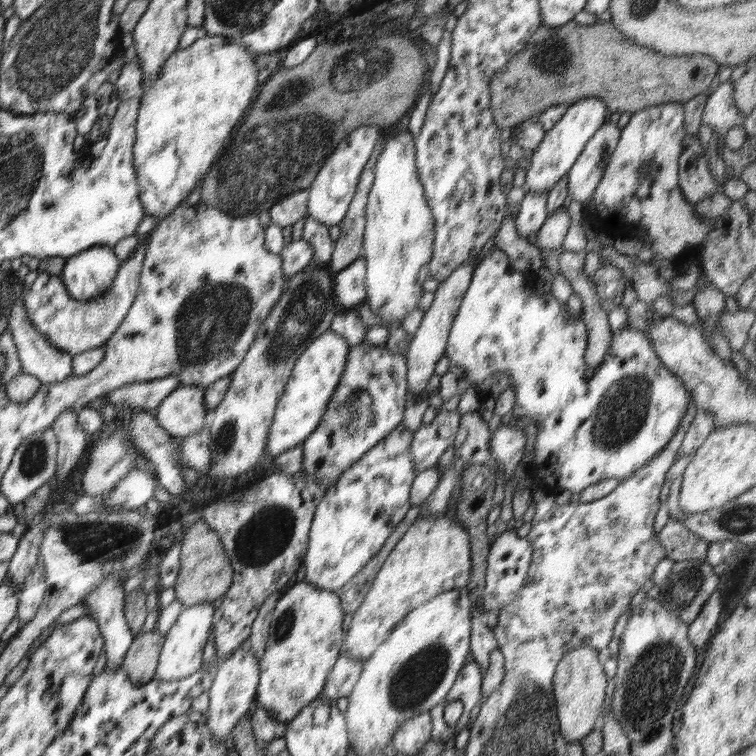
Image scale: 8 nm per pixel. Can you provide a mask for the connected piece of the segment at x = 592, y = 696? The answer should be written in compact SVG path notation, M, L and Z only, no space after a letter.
M588 646L571 650L560 660L553 681L553 695L557 707L559 729L568 743L588 736L604 713L608 678L602 667L602 653Z

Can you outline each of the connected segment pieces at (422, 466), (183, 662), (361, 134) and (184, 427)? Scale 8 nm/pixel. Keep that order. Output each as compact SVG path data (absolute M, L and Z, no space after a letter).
M454 411L438 412L434 420L420 426L413 433L410 452L417 474L437 466L440 456L452 445L458 432L461 414Z
M214 602L198 603L192 607L183 608L174 626L169 628L165 636L159 661L155 670L155 679L174 681L187 678L200 670L203 663L203 650L209 639L209 631L214 626Z
M376 126L360 127L350 132L334 149L334 152L324 161L312 184L309 186L307 215L312 219L323 222L326 226L334 226L347 214L348 208L356 194L356 187L368 162L374 147L380 138L381 128Z
M179 385L165 396L155 412L158 424L176 437L197 433L204 427L205 415L210 412L203 404L205 389Z

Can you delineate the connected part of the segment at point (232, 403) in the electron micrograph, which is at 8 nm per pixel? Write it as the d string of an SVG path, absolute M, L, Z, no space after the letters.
M311 260L302 270L287 279L286 291L282 291L282 296L258 327L254 342L250 344L238 368L231 374L231 381L222 402L219 402L214 409L214 420L209 429L211 438L209 476L212 481L221 480L219 478L237 479L241 474L252 470L260 461L265 451L276 405L286 388L285 384L290 380L294 363L315 338L322 336L331 327L332 319L337 315L335 306L338 302L334 297L333 279L329 272L329 264L320 264Z

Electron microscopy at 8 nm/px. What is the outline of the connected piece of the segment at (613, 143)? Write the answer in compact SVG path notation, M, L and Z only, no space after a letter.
M609 120L594 134L586 144L572 168L569 176L568 194L582 205L594 194L597 182L600 182L605 166L608 164L620 139L622 130Z

